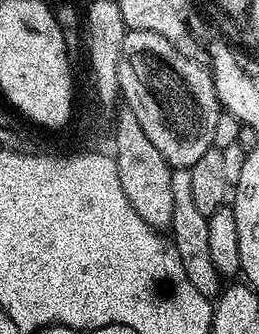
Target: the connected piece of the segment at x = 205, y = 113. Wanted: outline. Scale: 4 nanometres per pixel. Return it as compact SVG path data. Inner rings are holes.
M127 30L120 48L118 89L125 109L136 116L148 140L171 167L189 168L215 145L220 107L214 77L201 61L184 56L164 36Z

